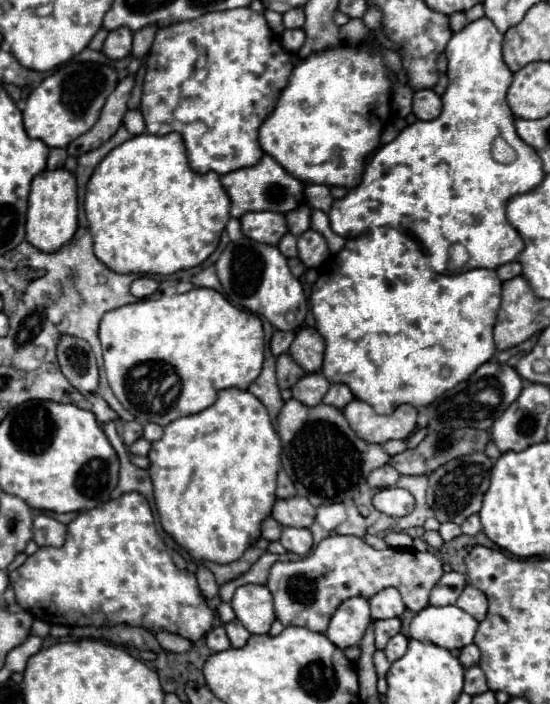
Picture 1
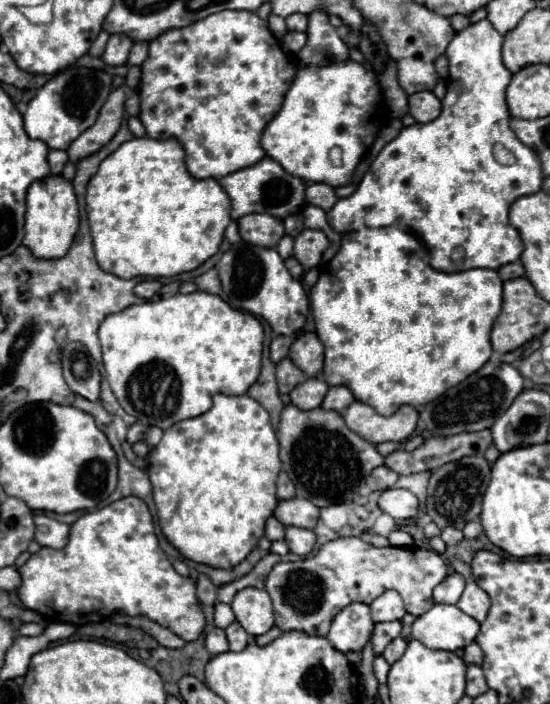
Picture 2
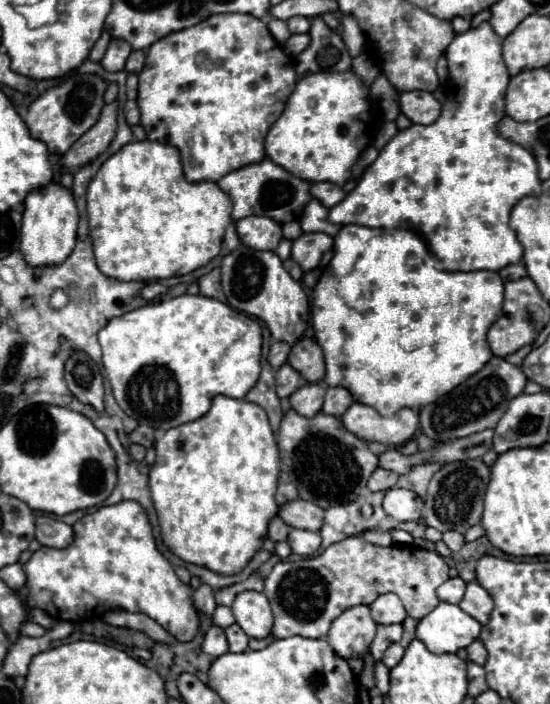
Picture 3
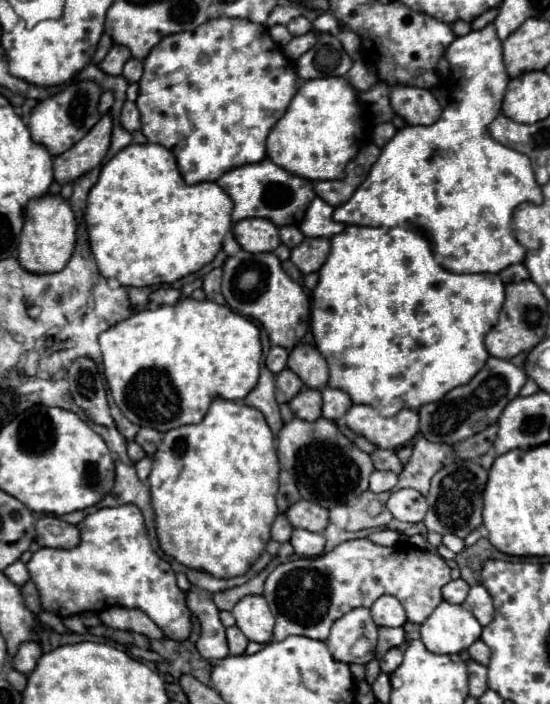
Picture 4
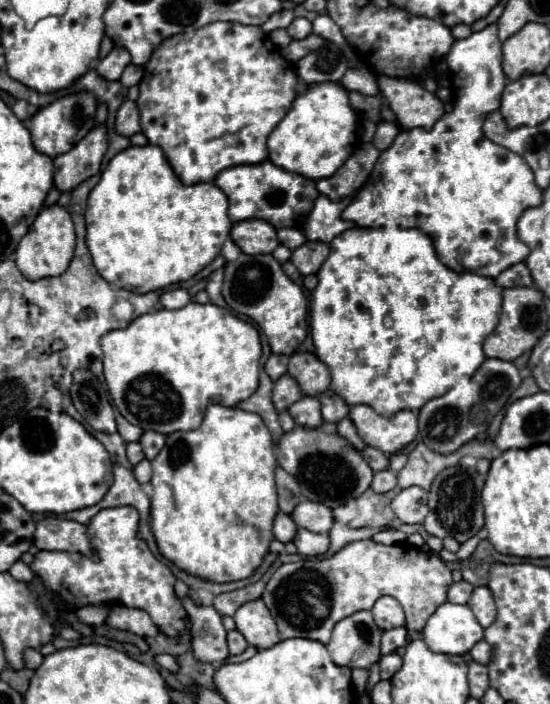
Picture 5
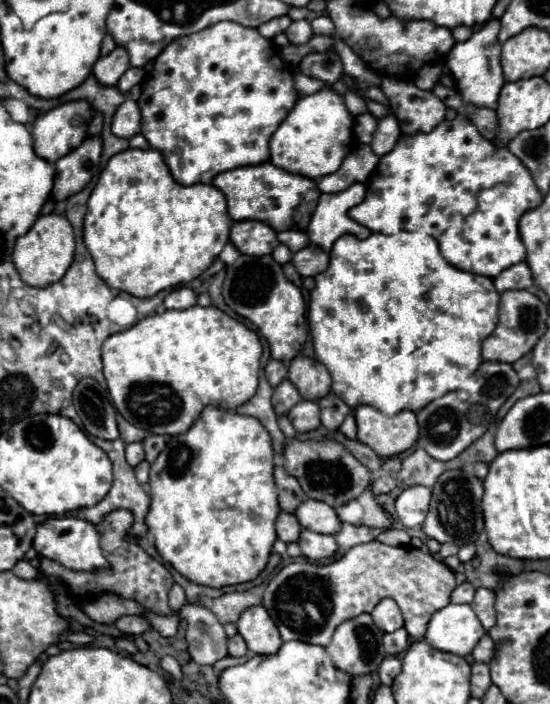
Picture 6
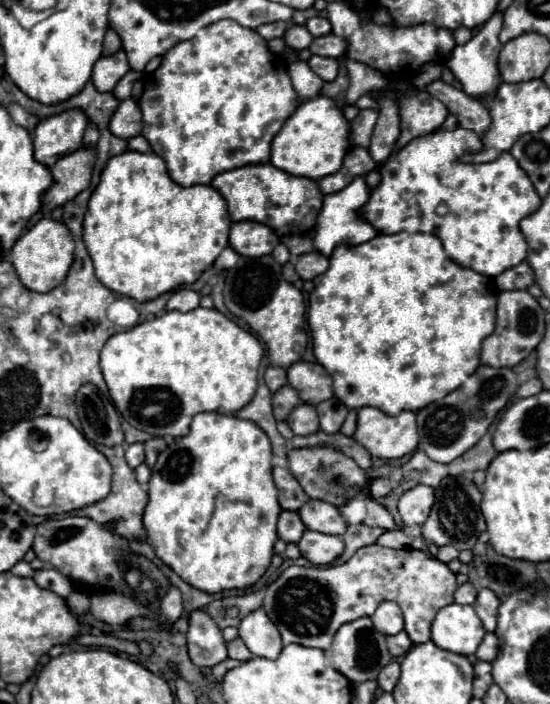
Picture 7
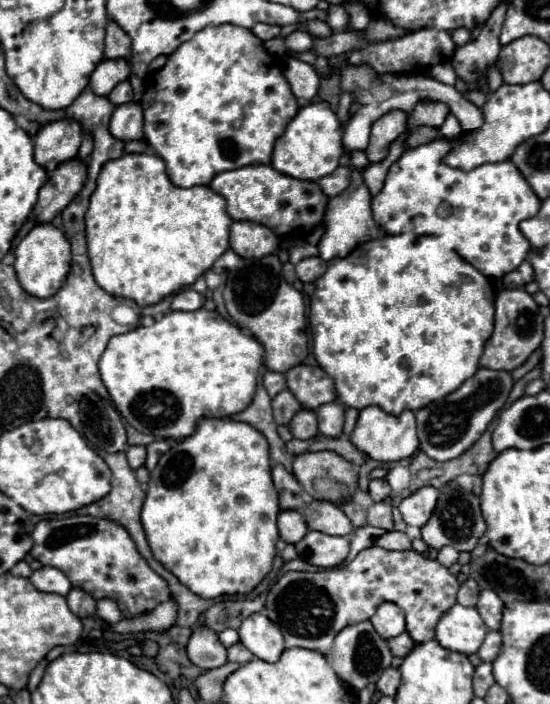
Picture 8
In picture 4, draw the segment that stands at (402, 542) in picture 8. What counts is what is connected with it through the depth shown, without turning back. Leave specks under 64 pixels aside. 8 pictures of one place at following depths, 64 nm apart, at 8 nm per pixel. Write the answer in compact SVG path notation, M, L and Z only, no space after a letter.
M386 528L386 530L376 530L376 532L372 532L368 538L370 538L374 544L380 544L380 546L392 546L392 544L396 544L396 542L400 540L400 532Z

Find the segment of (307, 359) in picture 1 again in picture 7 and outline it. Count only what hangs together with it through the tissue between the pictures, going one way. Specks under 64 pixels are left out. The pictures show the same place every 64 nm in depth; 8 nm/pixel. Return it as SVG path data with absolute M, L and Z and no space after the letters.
M296 362L288 368L288 384L298 392L300 400L310 406L318 406L334 396L332 378L316 362Z

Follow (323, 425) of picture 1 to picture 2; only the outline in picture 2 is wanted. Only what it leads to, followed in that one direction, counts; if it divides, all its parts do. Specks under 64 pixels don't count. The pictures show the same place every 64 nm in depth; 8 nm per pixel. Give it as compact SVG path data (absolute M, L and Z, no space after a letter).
M286 406L278 426L280 460L282 470L296 486L296 496L314 502L318 508L346 502L358 492L358 486L370 476L370 472L384 464L384 458L376 452L374 444L366 442L348 426L344 418L332 410L298 410Z

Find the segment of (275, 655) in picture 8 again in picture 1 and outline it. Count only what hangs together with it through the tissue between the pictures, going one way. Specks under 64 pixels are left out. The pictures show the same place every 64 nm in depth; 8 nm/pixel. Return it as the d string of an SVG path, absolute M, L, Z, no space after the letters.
M240 586L232 598L234 614L250 634L268 634L274 622L272 594L266 586Z

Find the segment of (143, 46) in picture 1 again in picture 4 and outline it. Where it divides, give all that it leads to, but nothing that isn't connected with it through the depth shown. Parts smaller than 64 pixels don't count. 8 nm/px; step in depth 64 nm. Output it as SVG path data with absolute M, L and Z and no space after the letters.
M130 58L124 66L124 72L122 76L128 80L128 82L138 82L142 78L142 60L134 60Z

